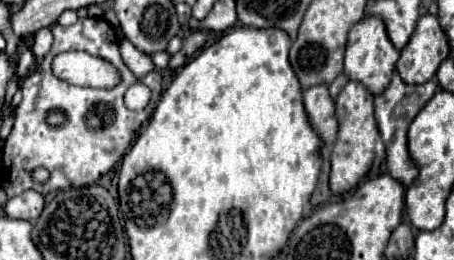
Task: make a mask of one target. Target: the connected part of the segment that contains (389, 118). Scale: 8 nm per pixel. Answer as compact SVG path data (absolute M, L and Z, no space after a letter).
M395 70L393 80L387 86L387 90L383 94L377 94L375 96L375 120L377 120L379 132L383 136L383 142L387 146L387 168L389 168L389 174L393 178L397 178L403 186L411 186L413 180L419 174L419 166L413 162L413 158L409 154L407 130L409 130L409 124L413 122L413 118L431 100L431 96L435 94L435 90L437 90L437 84L433 80L431 82L425 82L425 84L419 84L419 86L409 86L409 84L405 84L401 80L399 72Z

